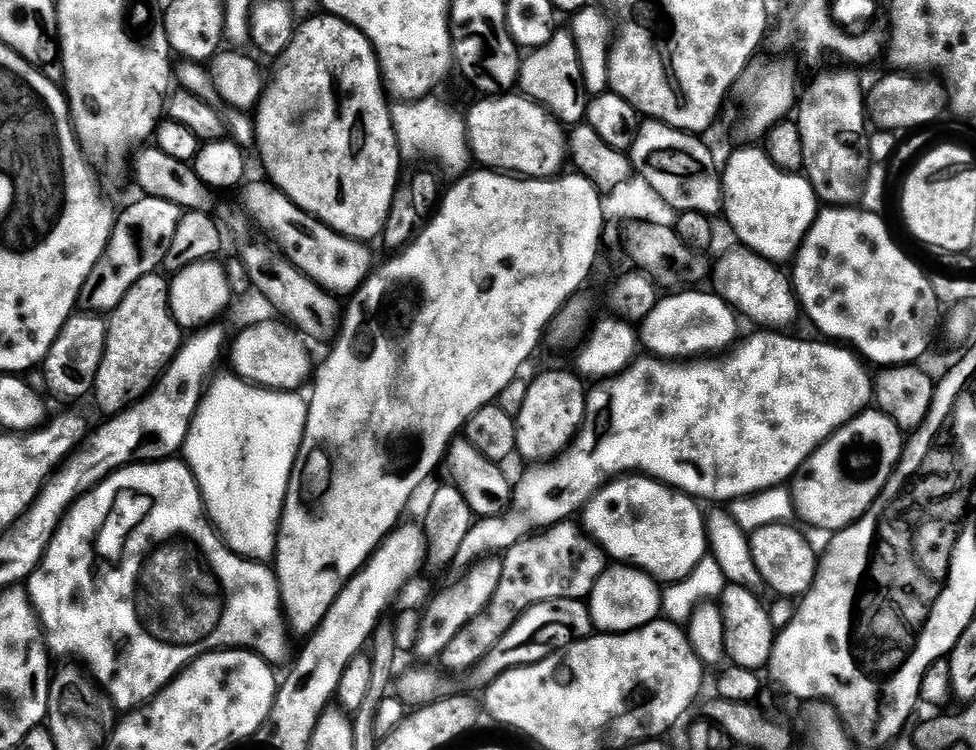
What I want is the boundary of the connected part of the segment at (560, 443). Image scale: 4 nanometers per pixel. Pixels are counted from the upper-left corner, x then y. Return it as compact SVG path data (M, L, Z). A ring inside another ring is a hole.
M575 371L544 372L537 380L533 379L526 393L526 400L516 417L516 451L519 459L532 460L528 462L552 462L568 451L570 445L579 435L588 415L588 392L584 388L585 381Z

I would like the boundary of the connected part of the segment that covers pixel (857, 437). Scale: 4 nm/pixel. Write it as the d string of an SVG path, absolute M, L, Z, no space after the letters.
M869 410L855 416L850 423L842 426L832 437L817 448L799 473L795 481L794 499L799 506L798 512L818 528L825 528L828 534L841 532L856 520L861 520L873 502L884 493L884 487L890 482L893 472L900 465L906 447L906 436L896 420L881 410Z

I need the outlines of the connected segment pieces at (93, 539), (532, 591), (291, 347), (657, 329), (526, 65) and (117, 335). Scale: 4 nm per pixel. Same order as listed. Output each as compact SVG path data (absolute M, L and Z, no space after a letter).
M180 458L130 464L127 468L119 468L101 484L85 492L61 522L60 529L56 531L46 550L43 562L26 581L26 591L32 600L36 615L40 618L40 627L43 628L44 638L48 641L49 653L53 657L65 656L68 660L81 660L92 671L91 679L124 714L151 704L192 661L207 652L251 650L273 666L280 666L288 656L290 629L286 623L284 606L280 603L280 583L276 581L275 571L267 563L259 560L245 560L225 544L223 535L206 515L206 505L196 475Z
M576 522L553 524L546 531L537 534L540 535L525 536L514 547L503 553L501 582L498 584L497 592L491 603L480 616L473 619L463 631L457 634L457 638L446 646L445 652L438 659L440 664L444 663L446 671L468 672L471 668L473 671L481 661L484 661L486 654L490 654L490 650L494 650L494 646L498 646L502 634L506 634L506 630L510 630L510 626L514 626L514 622L518 622L518 618L522 614L526 614L526 610L530 610L530 606L551 600L584 600L591 597L606 569L604 549Z
M260 320L257 324L242 329L237 338L235 335L230 346L231 371L239 376L241 380L247 380L248 383L262 388L270 388L274 392L294 392L303 389L304 383L306 383L305 385L309 383L314 372L314 360L312 364L312 356L308 353L303 338L299 336L301 333L291 323L283 323L279 324L276 320Z
M684 290L677 296L657 299L647 317L642 320L642 344L649 348L653 357L669 362L688 362L709 354L720 354L736 340L738 313L720 295L712 290Z
M557 31L545 45L531 49L521 59L518 88L529 100L542 105L565 126L575 126L587 117L590 97L584 91L582 62L579 58L576 39L571 31Z
M153 274L142 278L130 294L115 308L108 331L108 345L104 348L102 366L98 372L94 398L104 407L109 408L109 413L123 412L131 404L137 404L140 399L147 396L161 374L168 368L168 364L175 358L182 347L182 329L172 313L170 284L163 280L160 274Z

